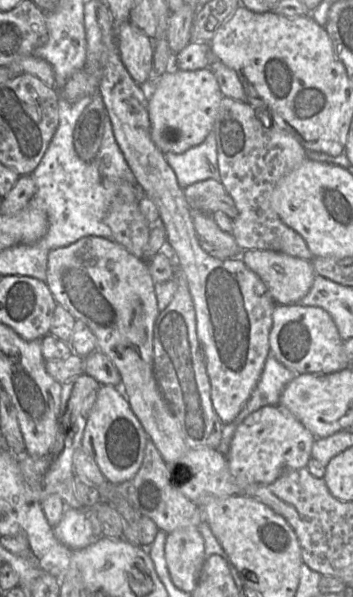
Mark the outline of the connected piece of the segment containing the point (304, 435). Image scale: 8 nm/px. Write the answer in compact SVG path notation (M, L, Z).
M279 404L263 406L248 415L236 428L226 456L229 471L237 483L271 484L286 471L306 468L315 439L316 437L298 419Z

